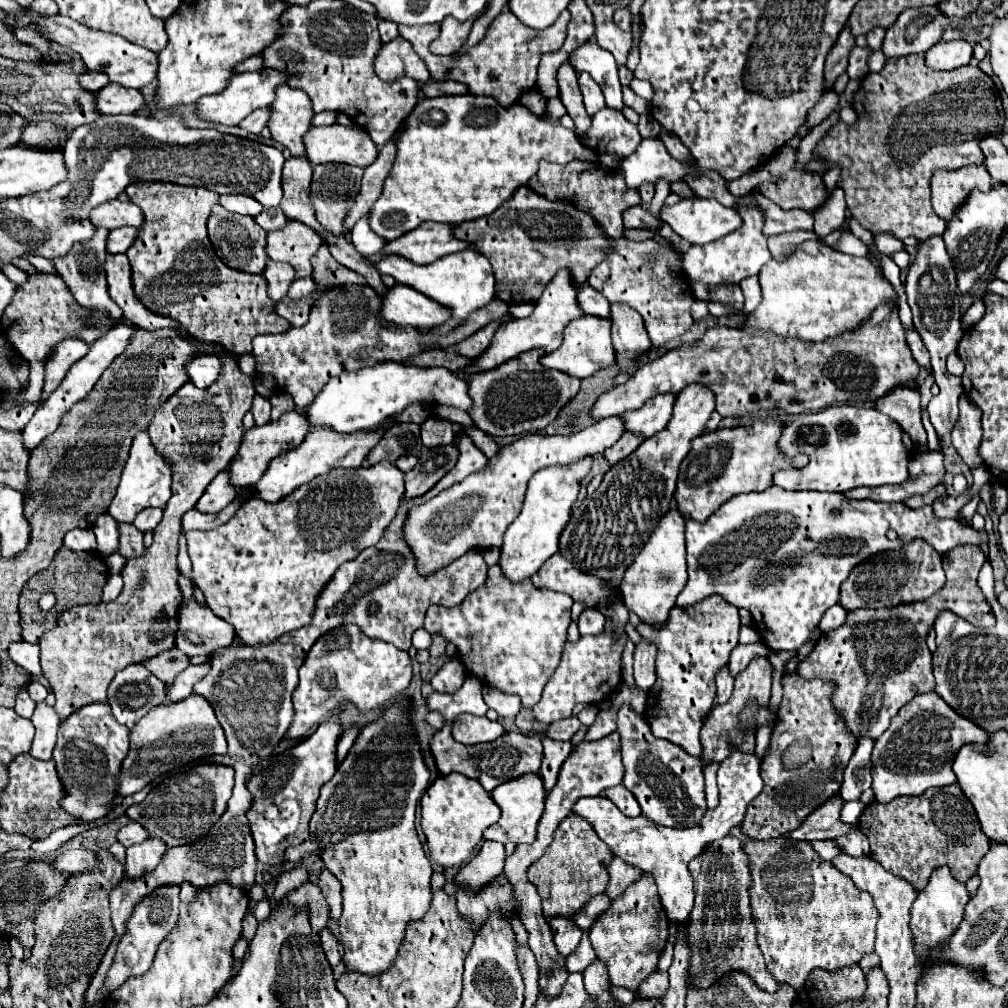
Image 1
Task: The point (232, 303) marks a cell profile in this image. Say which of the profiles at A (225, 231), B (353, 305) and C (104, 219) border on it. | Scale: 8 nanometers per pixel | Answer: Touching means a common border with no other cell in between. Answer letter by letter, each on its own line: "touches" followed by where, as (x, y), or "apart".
A: touches (217, 252)
B: touches (265, 334)
C: touches (142, 212)

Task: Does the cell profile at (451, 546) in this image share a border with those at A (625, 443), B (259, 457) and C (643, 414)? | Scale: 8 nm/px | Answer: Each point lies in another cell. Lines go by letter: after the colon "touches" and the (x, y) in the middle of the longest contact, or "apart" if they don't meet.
A: touches (615, 442)
B: apart
C: touches (624, 422)

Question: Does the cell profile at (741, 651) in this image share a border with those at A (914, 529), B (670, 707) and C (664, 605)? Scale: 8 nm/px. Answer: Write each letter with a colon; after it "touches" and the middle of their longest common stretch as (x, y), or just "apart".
A: touches (765, 644)
B: touches (729, 655)
C: apart

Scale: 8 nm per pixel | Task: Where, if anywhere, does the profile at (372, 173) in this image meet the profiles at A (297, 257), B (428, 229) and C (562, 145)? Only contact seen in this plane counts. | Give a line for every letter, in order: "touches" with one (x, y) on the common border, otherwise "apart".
A: apart
B: apart
C: touches (388, 173)

